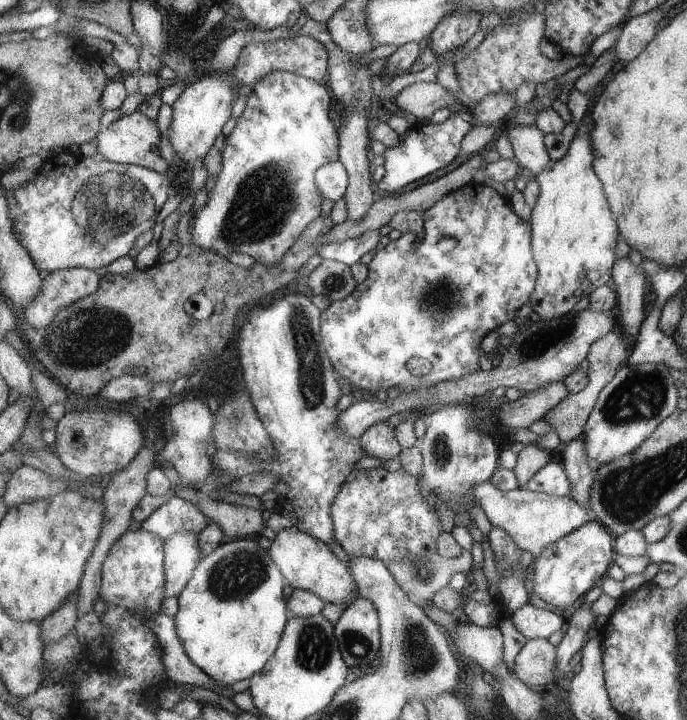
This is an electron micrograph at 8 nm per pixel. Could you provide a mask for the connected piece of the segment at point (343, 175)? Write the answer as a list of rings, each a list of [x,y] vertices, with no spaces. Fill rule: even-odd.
[[[341,160],[325,164],[316,175],[317,188],[321,196],[331,202],[343,199],[349,189],[349,174]]]

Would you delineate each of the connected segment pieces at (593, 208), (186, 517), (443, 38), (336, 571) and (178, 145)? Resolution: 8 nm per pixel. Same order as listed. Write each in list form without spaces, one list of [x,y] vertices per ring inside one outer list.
[[[577,134],[565,156],[551,162],[549,168],[545,168],[539,176],[536,176],[540,185],[540,194],[535,208],[532,209],[529,222],[532,229],[532,248],[539,267],[539,278],[529,304],[543,320],[553,320],[557,316],[569,314],[583,298],[591,297],[597,288],[612,281],[614,267],[618,260],[617,244],[619,244],[620,230],[617,218],[603,192],[603,182],[596,174],[595,159],[589,134]]]
[[[174,496],[147,518],[142,523],[141,529],[165,540],[179,530],[191,530],[201,534],[210,522],[195,504]]]
[[[467,12],[467,14],[449,14],[445,16],[433,32],[429,44],[433,46],[435,54],[443,56],[449,50],[461,48],[479,32],[482,17],[479,12]]]
[[[292,526],[276,534],[268,552],[293,590],[300,589],[317,594],[325,600],[325,603],[345,604],[345,602],[353,600],[358,587],[355,586],[350,568],[335,556],[335,552],[329,548],[326,542],[317,540],[315,536]]]
[[[223,74],[209,75],[202,79],[194,79],[171,107],[172,120],[168,126],[168,137],[174,156],[179,156],[187,163],[205,158],[209,150],[215,146],[221,136],[225,124],[233,116],[233,105],[237,100],[237,86],[234,76]]]

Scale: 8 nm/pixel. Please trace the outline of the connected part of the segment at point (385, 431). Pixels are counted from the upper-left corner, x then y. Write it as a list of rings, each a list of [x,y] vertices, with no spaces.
[[[387,421],[371,426],[360,440],[369,457],[379,460],[399,458],[403,450],[396,438],[396,428],[389,426]]]

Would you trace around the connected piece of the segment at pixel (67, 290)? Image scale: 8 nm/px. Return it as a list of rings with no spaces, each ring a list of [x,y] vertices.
[[[78,267],[47,274],[41,294],[25,308],[23,318],[33,328],[47,326],[61,308],[99,290],[101,276],[95,270]]]

